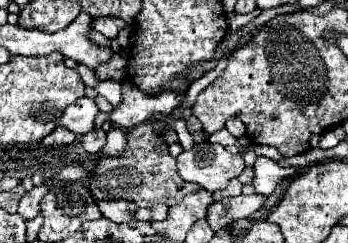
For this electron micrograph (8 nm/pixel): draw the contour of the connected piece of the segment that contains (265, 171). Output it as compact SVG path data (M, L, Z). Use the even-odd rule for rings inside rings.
M258 157L256 165L254 165L254 171L256 171L254 189L262 197L270 197L282 179L294 177L296 173L300 173L300 169L294 169L294 167L284 169L276 161L266 159L266 157Z

